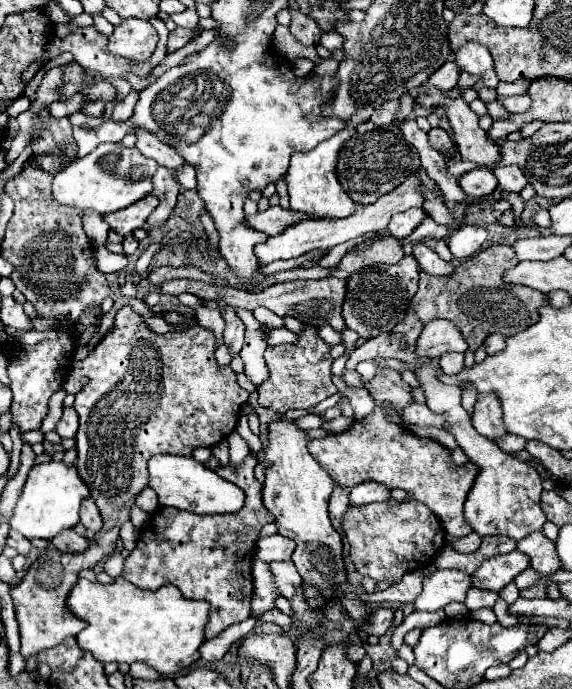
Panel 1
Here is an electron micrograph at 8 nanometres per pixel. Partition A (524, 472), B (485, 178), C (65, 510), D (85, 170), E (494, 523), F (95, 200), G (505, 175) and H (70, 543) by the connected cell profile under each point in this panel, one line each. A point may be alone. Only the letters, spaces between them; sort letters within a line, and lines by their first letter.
A E
B
C
D F
G
H

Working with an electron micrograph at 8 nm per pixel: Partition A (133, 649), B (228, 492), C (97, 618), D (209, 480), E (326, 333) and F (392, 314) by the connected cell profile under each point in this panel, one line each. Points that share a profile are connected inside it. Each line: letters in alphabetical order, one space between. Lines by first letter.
A C
B D
E
F

